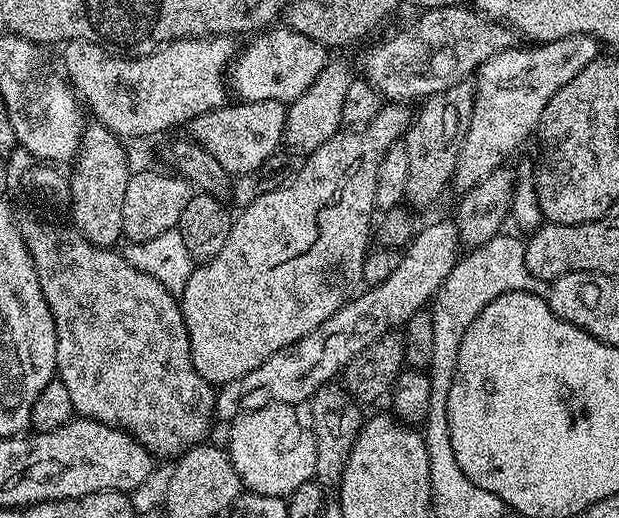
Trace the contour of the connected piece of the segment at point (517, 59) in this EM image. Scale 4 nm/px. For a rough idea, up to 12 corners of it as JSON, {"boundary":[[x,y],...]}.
{"boundary":[[587,34],[517,44],[477,70],[454,191],[534,137],[599,56]]}

